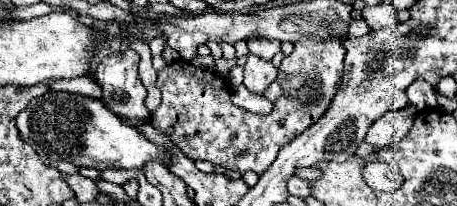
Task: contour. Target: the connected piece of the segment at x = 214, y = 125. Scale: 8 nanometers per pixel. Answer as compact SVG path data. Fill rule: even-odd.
M301 37L295 43L295 49L289 57L283 59L281 63L281 73L277 77L279 85L283 85L283 95L274 102L273 113L263 117L263 115L253 115L245 109L239 109L231 103L227 85L219 79L215 71L199 71L187 61L175 61L161 69L157 73L155 85L161 91L161 105L157 111L151 115L151 125L161 131L165 137L169 137L175 147L179 147L189 159L199 161L207 159L215 165L225 165L227 169L233 171L255 171L263 173L277 157L279 149L287 143L291 143L297 135L301 135L311 123L315 123L327 109L331 97L337 91L339 79L343 75L343 59L345 59L345 47L339 39L315 39L315 37Z

